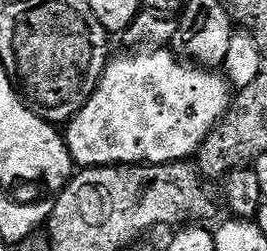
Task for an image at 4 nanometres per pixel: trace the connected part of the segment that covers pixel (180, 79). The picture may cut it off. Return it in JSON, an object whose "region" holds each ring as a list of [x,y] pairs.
{"region":[[[143,49],[140,55],[112,58],[86,105],[66,124],[65,138],[71,159],[80,168],[148,163],[177,163],[198,156],[201,145],[213,133],[233,104],[233,88],[226,75],[215,69],[184,61],[171,49]]]}

